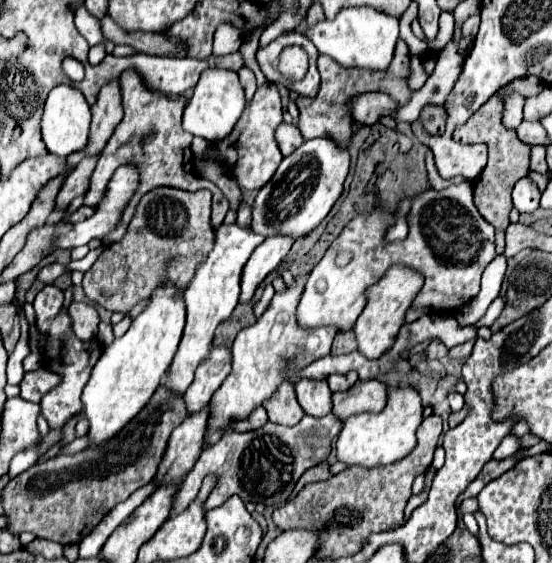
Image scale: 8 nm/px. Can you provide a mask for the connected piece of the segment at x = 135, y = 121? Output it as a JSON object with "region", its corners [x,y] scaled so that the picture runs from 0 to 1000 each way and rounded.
{"region":[[[245,123],[223,126],[216,144],[219,144],[226,208],[212,222],[205,243],[194,250],[194,258],[183,272],[183,282],[176,286],[172,307],[165,314],[161,339],[152,350],[152,364],[176,369],[183,353],[187,353],[187,346],[190,346],[190,339],[194,339],[194,325],[197,325],[201,311],[219,293],[245,293],[252,300],[252,332],[245,336],[241,353],[226,364],[212,403],[190,419],[187,430],[199,435],[208,428],[216,428],[216,421],[223,421],[223,414],[230,410],[230,393],[237,389],[237,378],[245,375],[245,364],[252,361],[252,353],[263,343],[270,343],[281,332],[317,332],[317,336],[332,336],[332,339],[379,336],[386,343],[382,403],[393,407],[404,396],[404,385],[415,371],[415,361],[411,361],[408,346],[397,339],[393,329],[386,329],[375,318],[364,318],[361,311],[350,311],[350,282],[342,282],[342,261],[346,261],[350,240],[332,233],[332,226],[328,226],[328,204],[332,204],[332,194],[339,187],[339,176],[328,172],[328,169],[299,172],[288,162],[281,165],[281,158],[270,158],[259,147],[259,137]]]}

